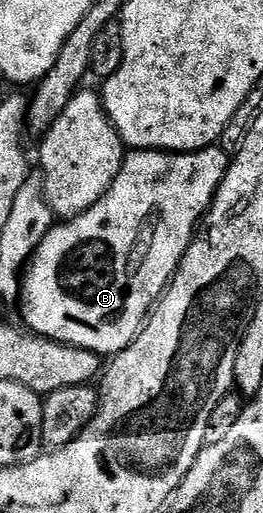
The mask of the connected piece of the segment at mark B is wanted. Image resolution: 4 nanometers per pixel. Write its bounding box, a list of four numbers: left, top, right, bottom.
[21,146,228,358]

